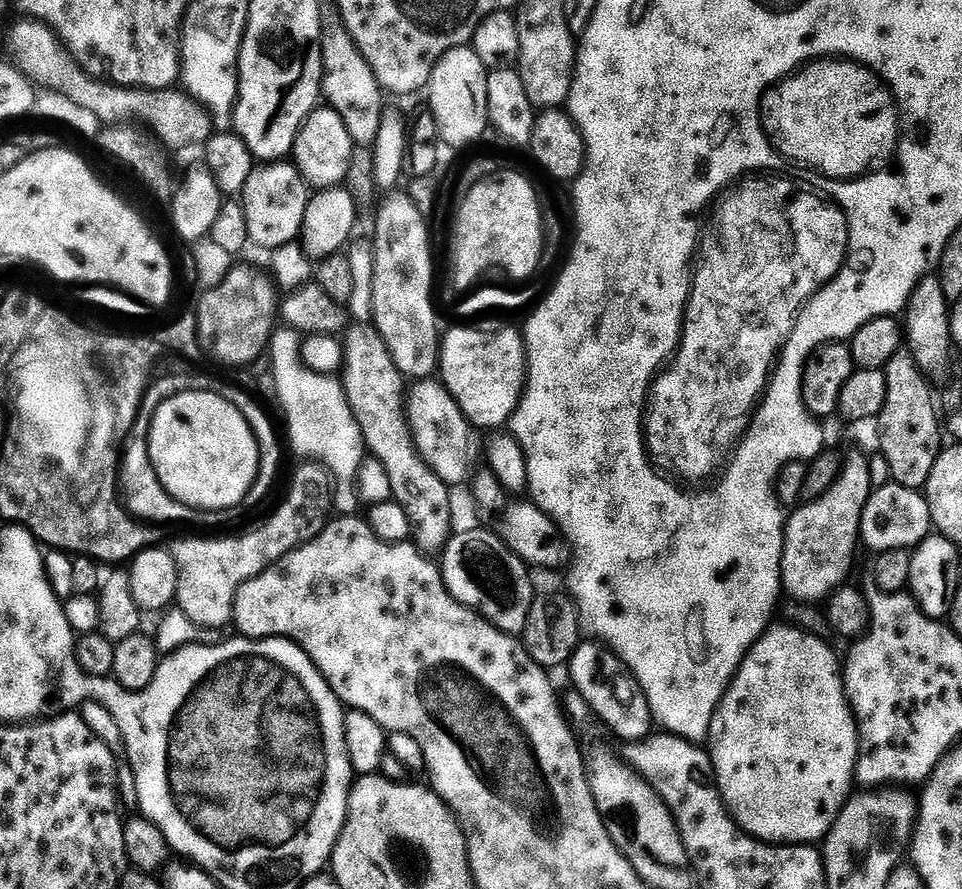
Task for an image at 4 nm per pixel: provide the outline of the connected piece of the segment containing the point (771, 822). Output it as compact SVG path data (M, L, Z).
M797 626L790 628L769 627L768 631L756 641L756 645L748 651L740 668L736 671L736 677L728 686L728 691L720 699L716 713L712 719L712 725L708 731L706 741L707 751L712 757L712 771L716 778L716 787L720 789L720 795L724 797L725 805L732 814L733 820L750 836L777 846L785 844L807 844L823 841L832 823L838 818L854 792L856 779L856 761L860 754L860 737L856 735L856 718L852 714L852 708L848 704L848 695L844 693L844 678L842 675L841 661L836 661L832 648L827 639L820 639Z

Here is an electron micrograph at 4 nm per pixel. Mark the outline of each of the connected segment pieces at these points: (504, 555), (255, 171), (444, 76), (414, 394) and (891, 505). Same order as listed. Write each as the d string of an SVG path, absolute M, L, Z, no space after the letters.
M484 528L457 531L448 541L442 559L444 584L459 604L473 608L509 636L519 637L523 633L532 605L532 572L518 554L504 545L495 531L487 532Z
M291 161L264 162L253 167L250 177L247 179L246 186L240 195L241 204L246 210L249 241L254 246L256 244L258 247L267 250L267 252L273 252L277 248L293 243L299 237L309 199L310 190Z
M471 46L450 50L437 60L426 89L426 108L431 112L434 122L438 122L438 134L445 145L468 148L475 140L483 138L484 131L489 131L486 102L489 71Z
M439 379L417 380L406 392L406 425L412 435L420 457L442 478L442 482L455 486L469 479L470 463L466 458L470 425L456 399L449 394Z
M898 483L887 484L873 491L860 519L860 540L872 552L891 554L915 549L933 531L930 506L923 491Z

